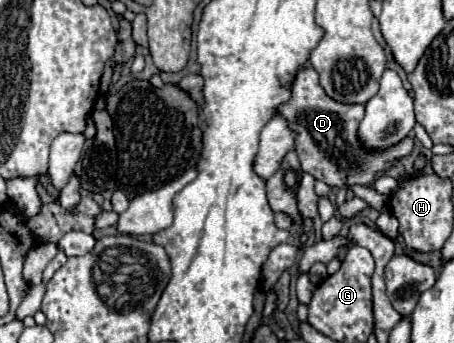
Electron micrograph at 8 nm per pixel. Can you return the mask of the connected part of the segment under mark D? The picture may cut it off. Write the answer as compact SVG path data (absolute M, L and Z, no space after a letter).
M304 65L290 83L290 101L278 107L278 115L282 115L290 127L294 127L294 147L300 157L302 169L310 173L314 179L324 181L328 187L342 187L342 185L372 185L376 173L388 169L396 159L408 155L414 147L412 137L406 137L402 143L394 145L388 151L370 153L360 147L356 139L358 123L364 117L364 105L342 105L330 99L318 83L318 73Z

